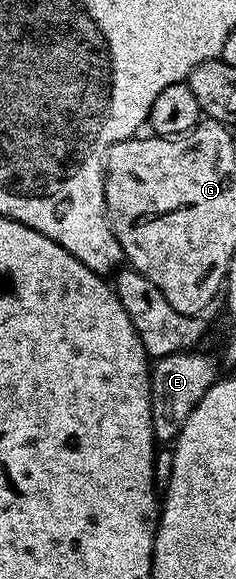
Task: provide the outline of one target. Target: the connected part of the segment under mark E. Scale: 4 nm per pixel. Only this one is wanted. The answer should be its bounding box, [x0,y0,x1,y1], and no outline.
[149,351,219,443]

